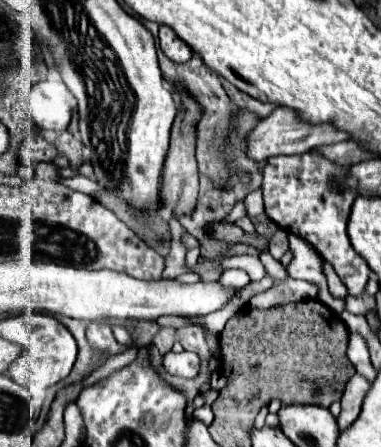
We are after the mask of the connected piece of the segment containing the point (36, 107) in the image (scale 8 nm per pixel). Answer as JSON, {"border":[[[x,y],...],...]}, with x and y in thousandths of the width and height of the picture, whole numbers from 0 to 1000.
{"border":[[[142,161],[79,197],[68,228],[79,268],[105,291],[173,291],[189,260],[189,206]]]}

